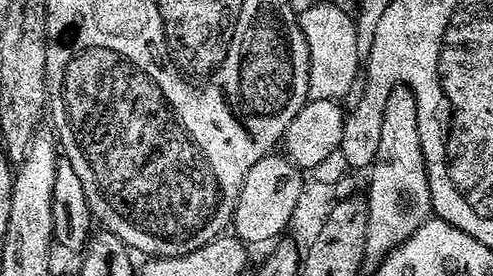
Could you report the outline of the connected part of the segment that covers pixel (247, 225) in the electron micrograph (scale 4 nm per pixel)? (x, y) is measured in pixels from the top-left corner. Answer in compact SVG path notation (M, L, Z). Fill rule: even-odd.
M274 154L259 155L252 170L248 170L242 183L240 198L234 207L232 232L247 246L269 245L277 241L289 229L293 210L299 201L304 176L298 165L293 164L285 155L270 155Z

